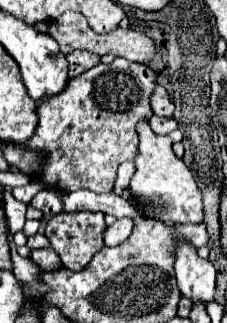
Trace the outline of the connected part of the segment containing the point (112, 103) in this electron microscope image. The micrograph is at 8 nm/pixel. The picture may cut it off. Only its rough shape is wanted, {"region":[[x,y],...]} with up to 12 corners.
{"region":[[119,57],[45,97],[33,179],[111,193],[157,75]]}

